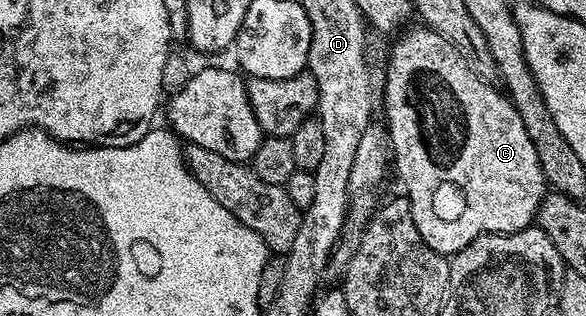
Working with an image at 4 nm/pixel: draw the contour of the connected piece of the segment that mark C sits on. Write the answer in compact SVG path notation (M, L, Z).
M428 27L413 28L406 28L396 38L398 41L392 42L389 50L389 66L385 69L383 114L385 113L386 119L384 118L384 120L387 122L389 131L395 173L397 169L402 183L405 184L406 190L404 189L404 192L411 203L413 222L415 227L419 227L419 235L423 235L423 243L427 243L427 247L431 247L439 254L452 255L463 251L465 247L475 239L482 237L484 233L517 233L520 229L530 228L534 224L537 208L545 198L547 182L539 167L535 147L531 143L531 139L527 139L527 127L523 127L523 119L519 119L513 102L509 100L508 96L500 88L497 90L496 84L484 81L479 75L475 75L475 71L471 71L467 59L463 59L463 55L459 55L459 51L455 51L455 47L451 47L451 43L447 43L447 39L443 39L443 35L439 35L434 29Z

